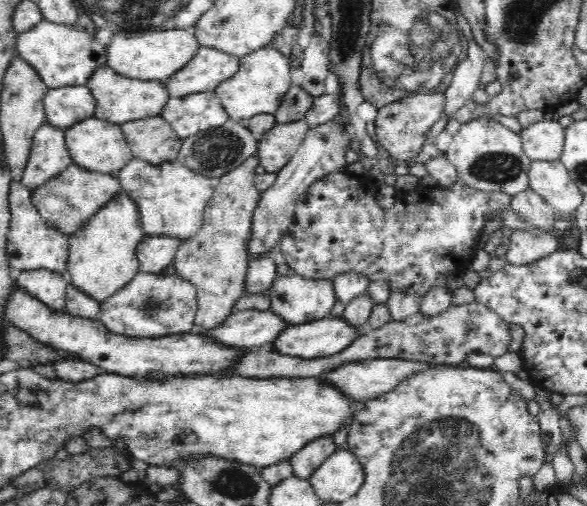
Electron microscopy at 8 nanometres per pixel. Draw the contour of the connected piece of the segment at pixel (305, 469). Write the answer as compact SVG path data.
M325 435L319 439L313 439L305 444L291 458L292 474L309 480L311 473L321 466L325 459L335 453L337 447L334 444L333 435Z

